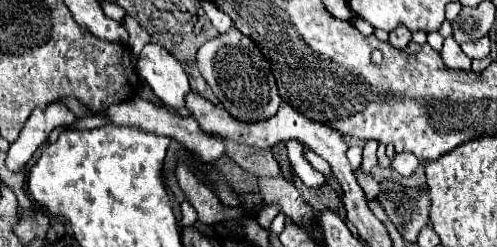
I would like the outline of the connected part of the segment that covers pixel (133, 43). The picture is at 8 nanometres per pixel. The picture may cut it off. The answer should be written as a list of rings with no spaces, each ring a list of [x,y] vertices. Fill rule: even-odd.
[[[126,16],[124,28],[126,28],[126,30],[128,30],[128,34],[130,34],[128,46],[130,46],[132,54],[134,54],[134,56],[138,56],[138,54],[140,54],[140,50],[150,42],[150,36],[148,36],[148,34],[140,28],[140,24],[138,24],[134,18],[130,18],[130,16]]]

